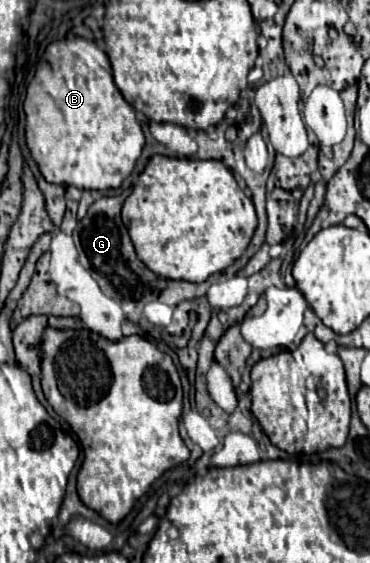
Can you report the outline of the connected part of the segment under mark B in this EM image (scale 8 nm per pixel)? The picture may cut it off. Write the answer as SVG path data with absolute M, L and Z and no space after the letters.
M75 37L71 41L51 43L37 67L37 73L27 87L23 109L27 115L27 145L41 175L49 183L71 185L77 189L117 189L133 171L145 145L145 135L135 109L123 99L121 91L113 83L105 51L101 51L93 41Z

